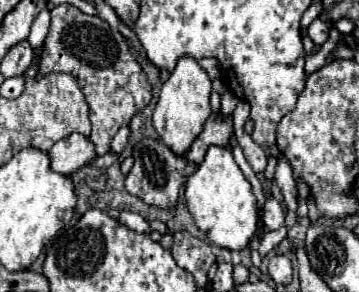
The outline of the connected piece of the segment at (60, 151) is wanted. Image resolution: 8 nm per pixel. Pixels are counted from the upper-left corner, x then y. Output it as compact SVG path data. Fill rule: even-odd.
M74 132L58 140L50 148L50 158L52 158L52 170L60 174L74 174L76 170L80 170L82 166L90 164L96 158L96 148L86 136Z

